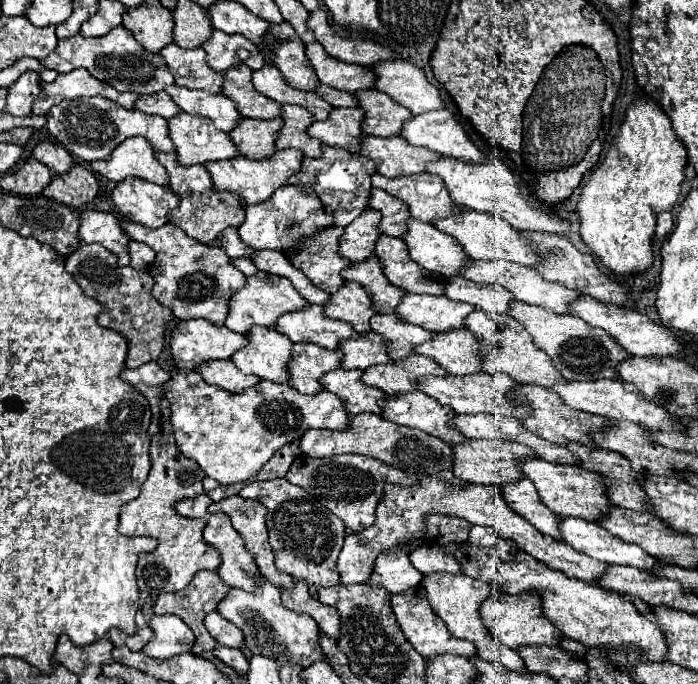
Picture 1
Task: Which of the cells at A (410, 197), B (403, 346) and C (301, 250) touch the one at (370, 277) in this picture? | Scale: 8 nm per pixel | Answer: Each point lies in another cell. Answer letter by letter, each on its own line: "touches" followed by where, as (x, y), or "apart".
A: apart
B: touches (383, 313)
C: touches (343, 269)

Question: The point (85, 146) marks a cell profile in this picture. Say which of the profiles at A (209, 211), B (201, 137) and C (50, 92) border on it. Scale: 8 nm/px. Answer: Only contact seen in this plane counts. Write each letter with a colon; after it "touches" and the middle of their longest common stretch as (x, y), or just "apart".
A: touches (164, 151)
B: touches (170, 136)
C: touches (89, 96)

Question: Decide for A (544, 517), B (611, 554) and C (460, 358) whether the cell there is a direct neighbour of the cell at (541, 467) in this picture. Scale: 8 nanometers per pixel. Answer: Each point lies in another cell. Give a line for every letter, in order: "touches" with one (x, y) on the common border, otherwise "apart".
A: touches (540, 498)
B: touches (579, 517)
C: apart

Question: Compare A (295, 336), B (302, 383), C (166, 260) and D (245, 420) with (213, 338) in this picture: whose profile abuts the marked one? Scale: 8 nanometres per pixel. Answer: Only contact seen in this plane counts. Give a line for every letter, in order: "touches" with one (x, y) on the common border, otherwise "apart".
A: apart
B: apart
C: touches (204, 319)
D: touches (185, 369)

